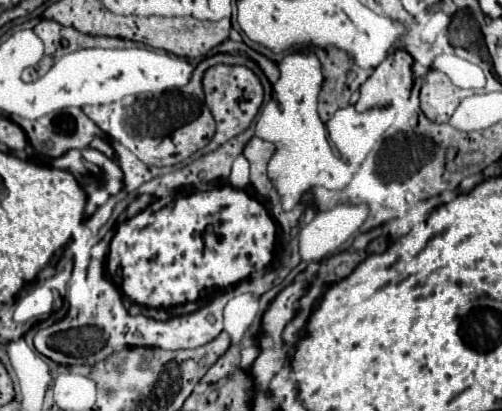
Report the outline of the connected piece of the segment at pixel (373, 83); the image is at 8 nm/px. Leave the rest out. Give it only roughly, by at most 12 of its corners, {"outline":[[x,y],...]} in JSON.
{"outline":[[391,51],[359,87],[355,111],[385,107],[413,87],[413,59]]}

